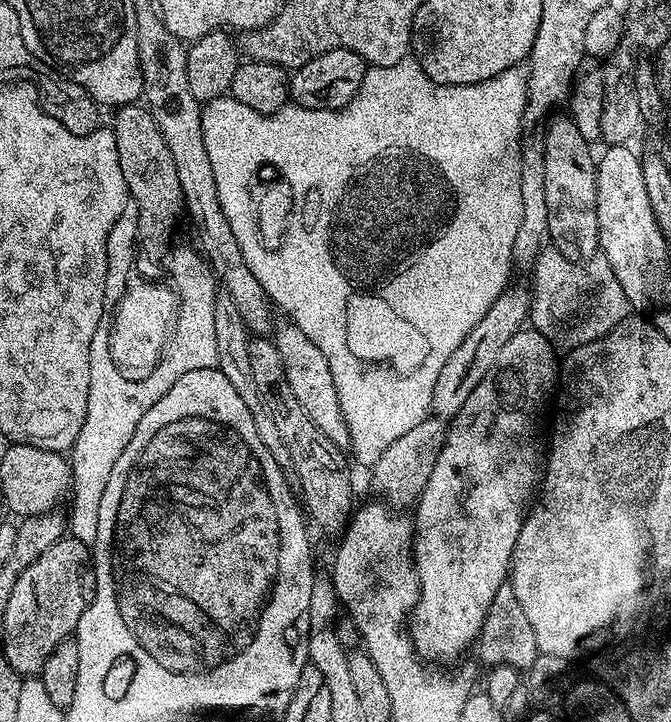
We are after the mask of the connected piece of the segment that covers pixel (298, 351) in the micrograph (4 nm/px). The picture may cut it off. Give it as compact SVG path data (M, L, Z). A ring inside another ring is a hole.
M291 322L277 323L274 328L274 343L282 358L282 366L286 370L286 382L290 382L290 391L294 394L294 399L306 410L306 415L310 417L310 422L344 450L349 447L348 427L346 418L342 414L342 406L338 402L338 390L334 386L334 374L330 374L330 362L326 362L326 354L298 330L298 326Z

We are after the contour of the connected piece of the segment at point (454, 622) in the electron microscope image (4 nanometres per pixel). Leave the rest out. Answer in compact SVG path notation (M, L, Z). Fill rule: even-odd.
M521 330L518 334L514 334L514 338L510 338L510 342L506 342L506 346L502 346L502 354L498 354L498 358L494 362L494 366L486 374L486 378L482 378L482 382L478 382L478 386L474 386L474 394L470 394L470 398L466 398L466 406L462 406L462 410L458 410L458 414L451 417L450 423L448 424L448 433L446 434L446 442L442 446L442 454L438 454L438 462L434 462L434 471L430 474L430 482L426 482L426 490L422 490L422 494L417 499L414 505L414 511L416 511L416 516L414 515L414 539L412 542L412 563L416 566L416 581L420 583L420 598L416 601L416 607L412 610L410 614L410 635L412 637L412 647L416 649L416 655L423 658L428 662L440 662L436 660L452 660L448 662L456 662L461 659L460 655L464 651L471 649L476 643L477 636L480 635L482 630L482 622L486 618L486 610L490 610L490 602L494 602L494 594L498 594L498 590L505 584L509 579L510 569L512 566L512 555L514 554L514 546L518 542L518 534L522 530L524 525L524 517L529 511L530 505L534 500L534 493L537 491L538 485L542 480L542 448L540 452L540 415L544 412L544 403L548 400L548 395L553 395L554 385L558 380L558 356L556 360L557 353L554 351L554 347L551 342L547 340L540 332L535 330Z

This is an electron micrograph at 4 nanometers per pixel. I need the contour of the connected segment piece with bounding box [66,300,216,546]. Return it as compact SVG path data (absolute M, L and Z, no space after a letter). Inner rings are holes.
M192 300L184 304L184 316L180 316L180 344L172 344L172 352L168 352L168 360L163 360L160 364L160 372L156 376L150 376L150 380L140 382L140 384L127 384L125 380L116 375L112 368L107 352L107 324L109 315L106 311L102 314L102 322L98 322L98 330L94 330L94 342L90 346L90 398L86 402L86 418L82 422L82 430L78 430L78 438L70 450L70 463L72 466L72 483L70 485L70 500L72 496L72 509L66 512L66 532L71 539L82 542L89 546L95 545L98 538L98 510L100 509L100 499L106 490L106 482L110 482L110 474L114 471L114 462L118 462L118 457L122 450L126 450L126 442L134 438L134 430L162 394L182 378L182 374L190 374L190 370L206 370L216 367L216 347L214 346L214 320L208 320L208 312L188 312L192 308Z

